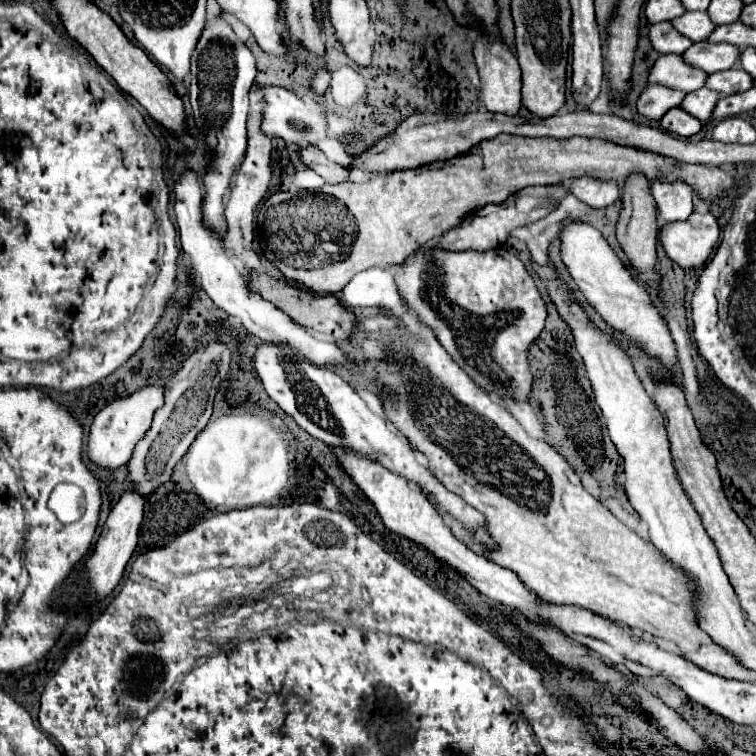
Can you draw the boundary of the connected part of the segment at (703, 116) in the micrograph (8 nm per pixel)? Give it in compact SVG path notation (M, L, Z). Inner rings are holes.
M704 86L704 88L696 90L696 92L690 92L680 106L682 106L686 112L690 112L692 116L696 116L698 120L706 122L706 120L710 120L710 116L712 116L712 112L714 112L718 100L720 100L720 94Z

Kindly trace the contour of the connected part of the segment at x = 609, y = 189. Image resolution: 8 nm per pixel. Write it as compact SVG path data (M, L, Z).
M592 176L576 178L570 184L570 192L592 208L606 208L614 204L620 196L620 188L616 180L596 180Z

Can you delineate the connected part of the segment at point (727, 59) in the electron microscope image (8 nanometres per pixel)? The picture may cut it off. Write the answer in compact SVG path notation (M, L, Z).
M698 42L692 44L684 54L684 60L708 74L720 72L720 70L730 70L738 64L740 60L740 50L734 44L726 42Z

